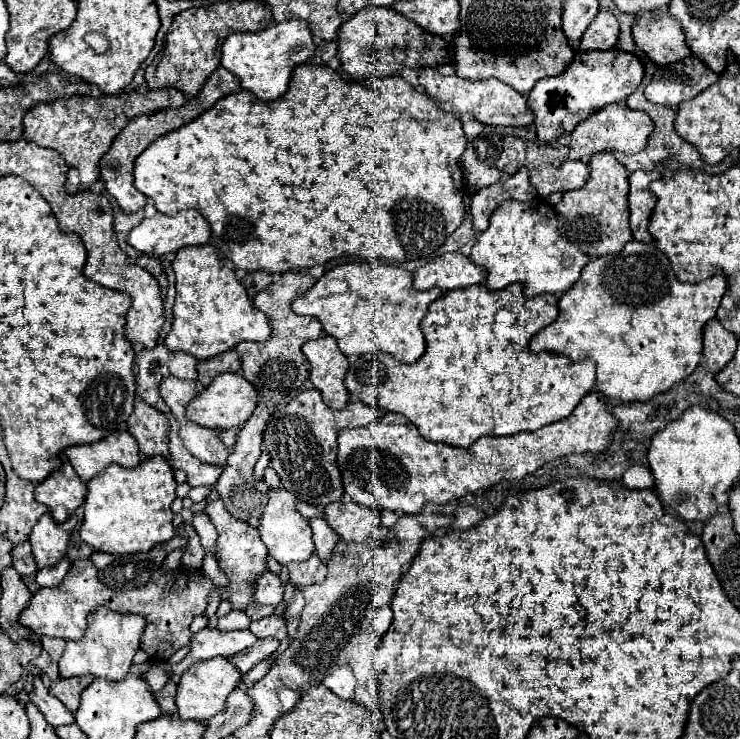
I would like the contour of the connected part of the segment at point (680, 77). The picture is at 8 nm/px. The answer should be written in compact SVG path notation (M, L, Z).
M688 55L686 59L662 65L652 75L652 81L646 85L644 95L652 103L676 107L684 101L690 101L706 87L718 81L718 75L710 71L696 55Z

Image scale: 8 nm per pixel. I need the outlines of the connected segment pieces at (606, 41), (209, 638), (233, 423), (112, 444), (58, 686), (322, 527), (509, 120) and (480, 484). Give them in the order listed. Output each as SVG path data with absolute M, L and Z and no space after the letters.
M600 9L596 19L584 31L578 49L580 51L614 49L616 41L618 41L618 21L616 21L616 17L610 11Z
M205 627L192 635L188 655L182 659L182 663L176 665L174 675L180 675L184 669L188 669L188 665L193 665L196 661L205 661L216 655L230 657L232 653L238 653L238 651L250 647L254 641L256 641L256 637L252 637L252 633L248 629L220 633L217 628Z
M240 373L218 375L204 391L200 391L188 405L186 417L192 423L200 423L210 429L232 429L242 427L256 409L256 389Z
M114 431L102 441L66 449L66 457L82 481L90 481L110 463L130 469L136 467L140 463L138 453L138 441L128 431Z
M74 677L74 679L56 679L50 683L48 691L60 699L72 713L78 711L80 693L92 683L94 677Z
M312 517L310 519L310 527L314 533L314 545L316 545L316 553L318 557L324 561L328 561L328 555L332 555L334 545L338 543L336 533L332 533L330 525L324 521L324 517Z
M422 67L418 71L420 87L436 101L452 105L454 113L470 113L476 117L476 121L484 125L510 125L510 127L530 127L534 121L534 113L526 105L526 97L514 91L512 87L496 81L496 79L482 79L482 81L472 81L472 79L462 79L458 75L440 75L432 67Z
M588 393L578 407L572 411L570 417L564 421L556 421L550 425L544 425L538 431L524 431L508 437L484 437L470 445L468 449L452 447L448 443L434 443L426 441L416 425L404 423L404 415L398 413L386 413L380 419L372 421L366 427L358 429L342 429L338 433L338 467L342 473L342 485L354 503L372 507L372 509L390 509L394 513L418 513L426 501L430 503L450 503L454 499L464 497L466 493L474 493L478 489L488 489L504 479L522 479L528 473L534 473L544 463L566 457L570 453L598 453L606 449L612 431L616 429L616 419L606 407L606 399L600 393Z

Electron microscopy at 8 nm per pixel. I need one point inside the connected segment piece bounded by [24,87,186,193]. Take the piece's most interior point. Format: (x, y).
(81, 128)

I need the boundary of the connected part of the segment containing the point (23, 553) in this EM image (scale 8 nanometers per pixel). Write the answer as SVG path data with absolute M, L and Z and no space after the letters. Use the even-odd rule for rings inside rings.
M26 541L26 545L16 545L12 549L12 557L16 557L14 561L14 569L22 575L22 577L34 577L38 573L38 565L34 561L34 555L32 555L32 547L30 543Z

